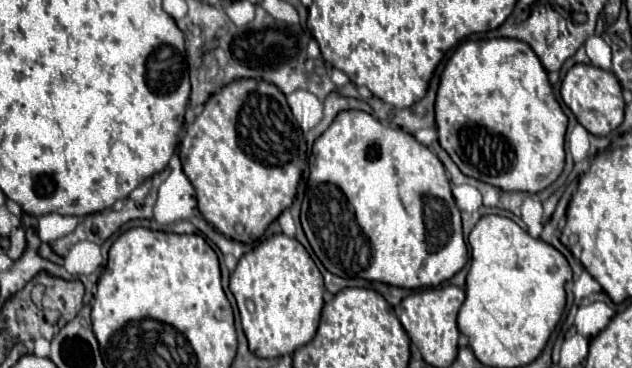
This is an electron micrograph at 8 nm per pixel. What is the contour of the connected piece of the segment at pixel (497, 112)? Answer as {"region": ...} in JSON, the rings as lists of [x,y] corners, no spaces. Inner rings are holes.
{"region":[[[466,40],[440,76],[436,96],[440,146],[464,174],[502,190],[540,192],[562,174],[566,124],[568,118],[556,102],[540,58],[522,40]]]}

